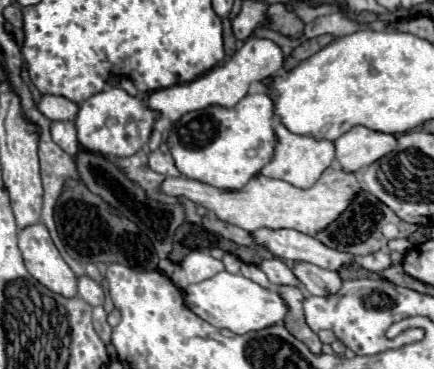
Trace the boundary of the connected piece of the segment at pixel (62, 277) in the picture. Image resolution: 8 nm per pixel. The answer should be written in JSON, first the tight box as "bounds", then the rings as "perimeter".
{"bounds":[18,224,78,298],"perimeter":[[[34,224],[22,230],[18,234],[18,246],[28,272],[40,284],[64,298],[74,298],[78,294],[76,274],[56,250],[46,226]]]}

